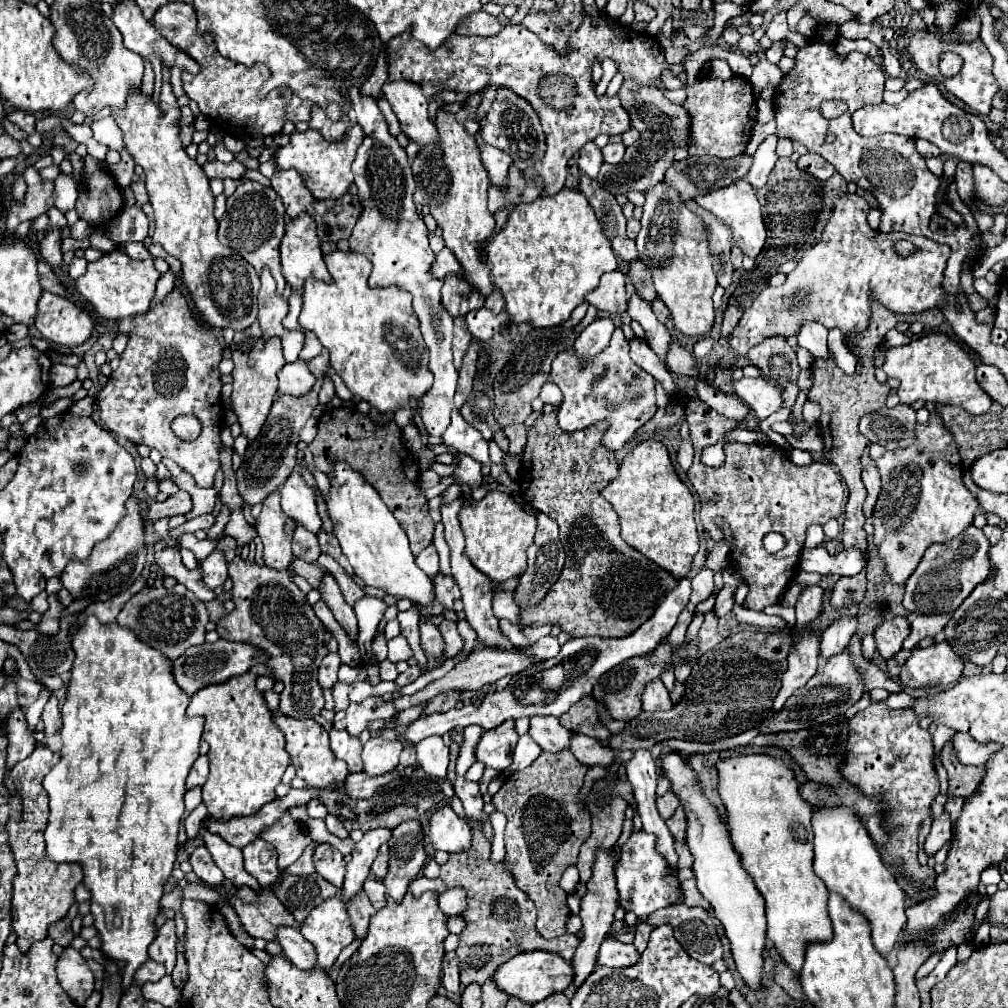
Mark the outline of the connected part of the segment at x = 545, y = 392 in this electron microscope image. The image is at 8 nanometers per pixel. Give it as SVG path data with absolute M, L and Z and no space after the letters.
M545 383L545 387L541 389L541 395L539 395L541 399L543 399L543 403L551 403L551 405L557 405L557 403L561 403L563 401L563 393L561 393L561 389L555 385L555 383Z

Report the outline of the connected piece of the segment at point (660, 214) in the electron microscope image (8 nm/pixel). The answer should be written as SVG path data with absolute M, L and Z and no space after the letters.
M657 183L651 189L645 191L645 205L643 205L643 217L641 217L641 231L637 235L637 251L639 259L651 269L653 283L659 293L659 299L669 307L671 319L675 321L675 327L687 335L687 337L703 337L709 335L715 319L715 308L711 295L715 291L717 279L713 273L711 263L711 249L709 249L709 235L705 229L705 223L699 215L691 213L681 199L677 199L677 191L665 183Z

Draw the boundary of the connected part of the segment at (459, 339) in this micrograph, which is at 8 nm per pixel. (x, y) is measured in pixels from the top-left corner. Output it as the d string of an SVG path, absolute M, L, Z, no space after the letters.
M457 317L455 319L455 337L453 337L453 355L455 355L455 367L461 367L461 359L465 355L465 351L469 349L471 343L471 335L465 327L465 317Z

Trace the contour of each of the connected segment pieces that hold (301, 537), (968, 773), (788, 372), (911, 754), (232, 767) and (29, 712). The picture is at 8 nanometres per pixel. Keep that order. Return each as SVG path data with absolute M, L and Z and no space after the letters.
M299 525L293 533L293 555L307 563L317 563L317 557L321 555L317 535Z
M947 741L945 747L941 749L941 763L947 769L947 779L949 779L949 791L947 797L961 797L969 799L971 791L981 785L981 779L985 777L985 765L983 767L967 767L961 765L953 741Z
M781 335L763 339L757 347L753 347L753 351L749 351L747 357L757 369L761 369L763 377L773 381L779 389L799 377L795 349L791 349Z
M871 703L865 711L857 713L849 721L847 761L841 767L841 775L857 785L865 795L877 795L885 803L891 803L891 839L885 849L883 863L899 863L905 867L909 881L935 885L935 871L921 867L917 861L917 831L925 817L931 817L931 801L939 793L939 781L933 767L933 739L929 729L919 725L919 717L913 709L891 709L885 703Z
M247 671L245 675L237 675L233 679L227 679L225 683L213 683L209 687L203 687L191 697L187 713L195 715L205 715L205 729L203 729L203 739L209 743L209 763L211 771L209 777L203 785L203 803L209 811L219 821L229 821L233 817L247 817L257 813L265 803L273 801L275 787L281 783L281 777L285 773L285 767L289 763L289 755L285 751L285 737L279 731L279 727L273 723L273 713L269 711L265 697L261 691L257 691L255 681L257 673Z
M43 687L43 689L41 689L41 693L39 693L39 697L37 697L37 701L35 701L31 707L27 707L27 709L25 709L27 723L29 723L29 727L31 727L31 729L35 729L37 721L41 719L43 707L45 707L45 703L49 701L49 697L51 697L51 689L49 689L49 687Z

